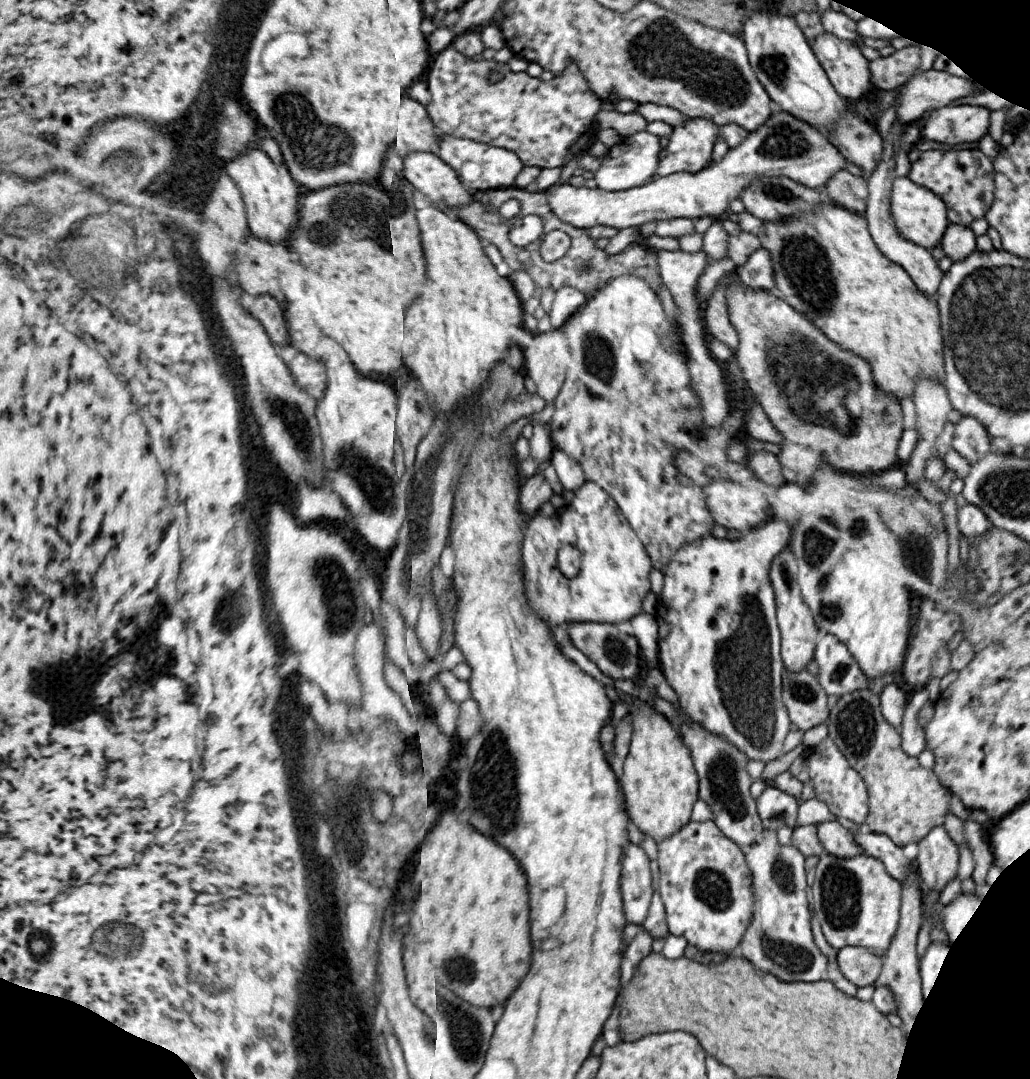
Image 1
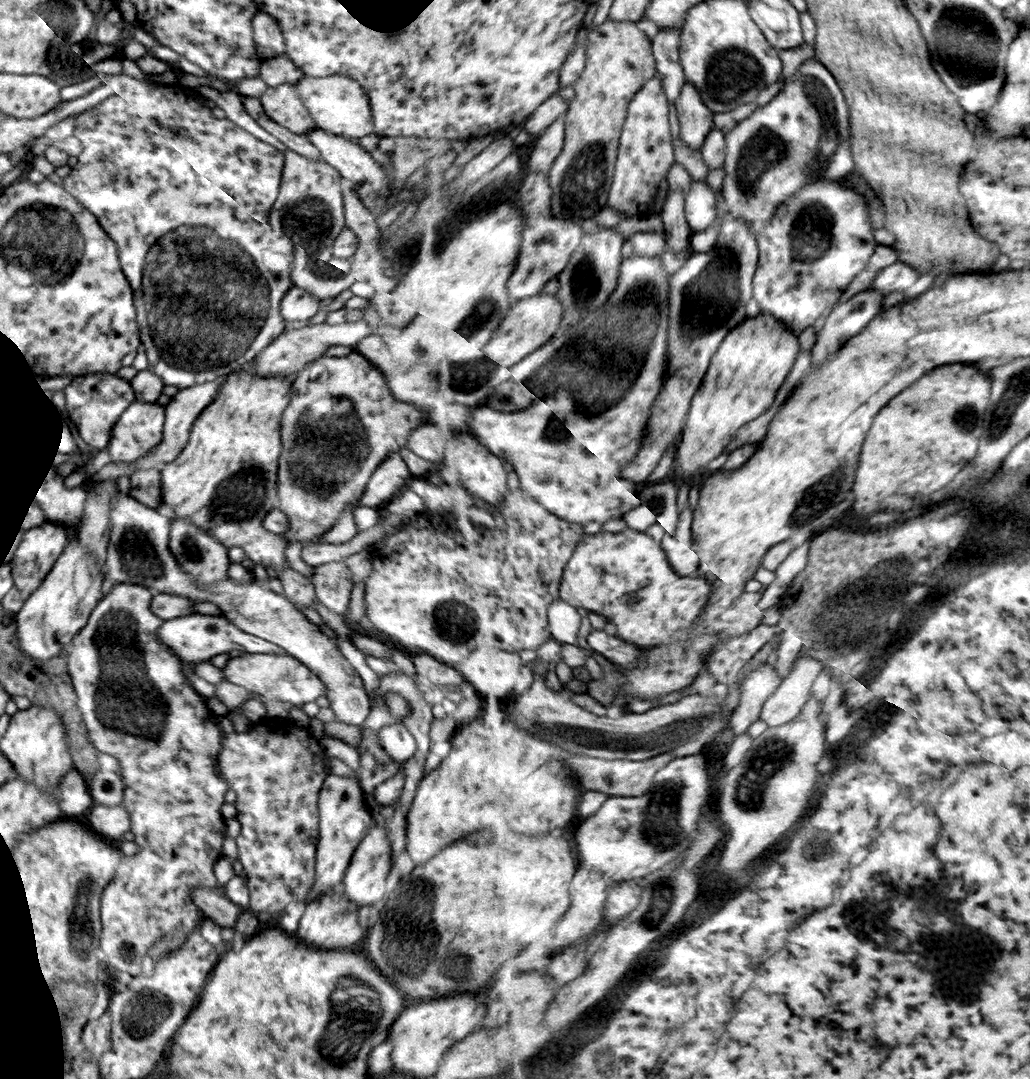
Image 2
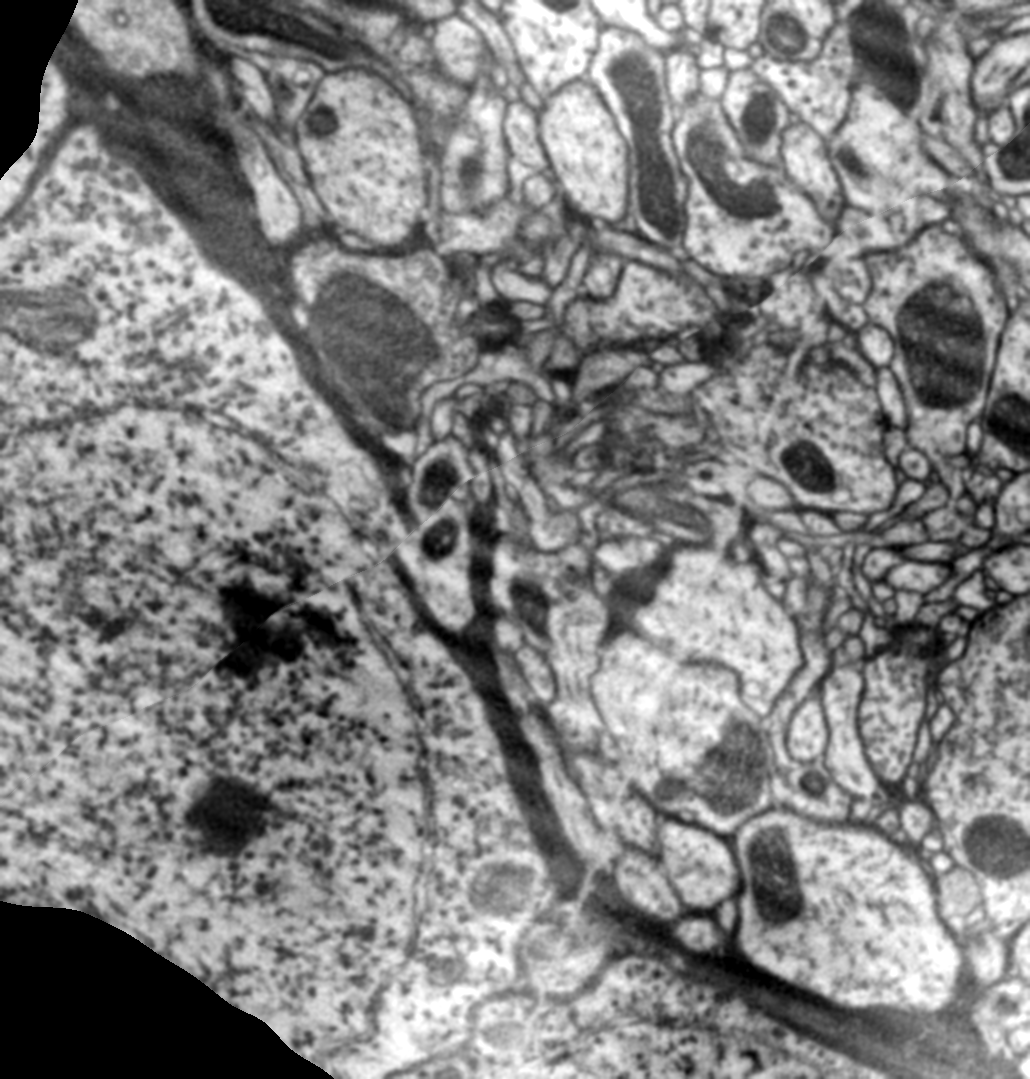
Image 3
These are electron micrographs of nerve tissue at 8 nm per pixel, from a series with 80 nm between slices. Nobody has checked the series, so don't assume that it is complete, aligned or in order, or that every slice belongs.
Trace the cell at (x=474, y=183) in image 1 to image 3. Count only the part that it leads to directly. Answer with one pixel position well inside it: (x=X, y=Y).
(x=840, y=691)

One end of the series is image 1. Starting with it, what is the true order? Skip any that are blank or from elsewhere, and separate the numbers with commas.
1, 2, 3

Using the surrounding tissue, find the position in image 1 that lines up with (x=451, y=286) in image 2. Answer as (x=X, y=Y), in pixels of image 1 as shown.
(x=864, y=585)

